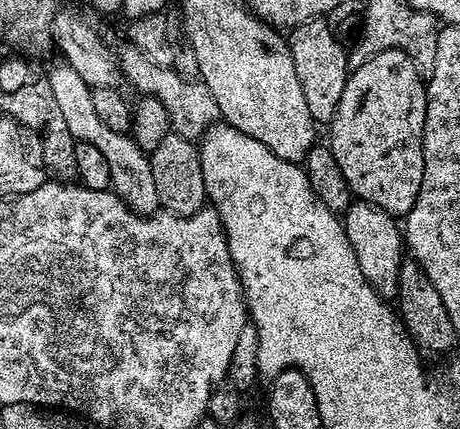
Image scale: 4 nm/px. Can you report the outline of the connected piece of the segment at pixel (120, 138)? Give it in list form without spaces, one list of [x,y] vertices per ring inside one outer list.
[[[67,65],[47,68],[50,89],[54,98],[58,101],[58,110],[62,112],[62,118],[77,143],[89,143],[95,145],[106,157],[106,165],[110,165],[111,191],[124,202],[125,205],[135,214],[145,217],[155,215],[161,210],[160,198],[158,197],[158,185],[154,181],[154,169],[149,152],[142,150],[134,142],[131,134],[123,131],[109,129],[94,109],[92,88],[74,69]]]

